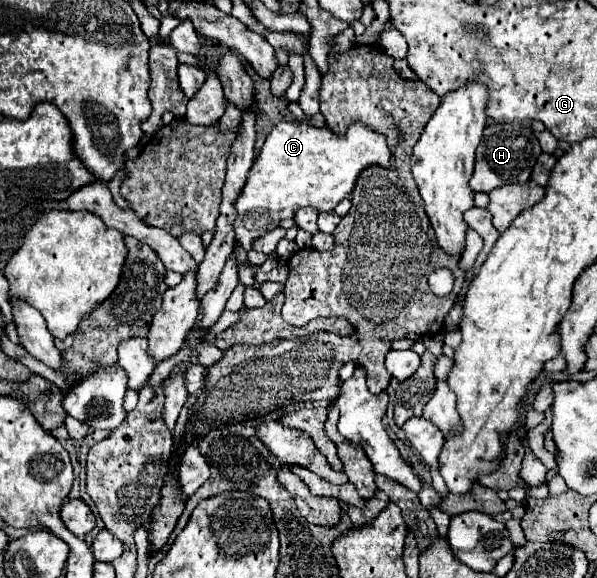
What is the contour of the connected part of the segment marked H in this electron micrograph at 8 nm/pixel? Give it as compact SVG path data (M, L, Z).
M496 122L484 128L482 142L476 150L476 168L470 180L470 188L474 192L492 192L504 184L528 182L532 168L542 154L538 138L524 122Z

